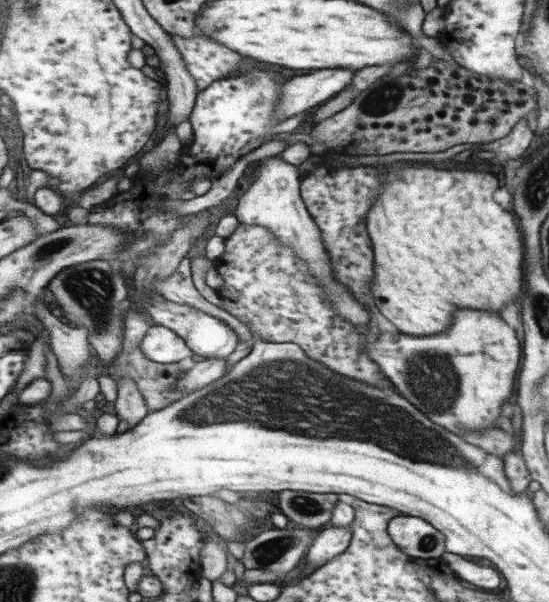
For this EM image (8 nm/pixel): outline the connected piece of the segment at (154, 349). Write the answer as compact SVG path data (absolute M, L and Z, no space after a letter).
M154 325L143 341L144 351L154 361L168 364L194 357L195 351L176 330L165 325Z

